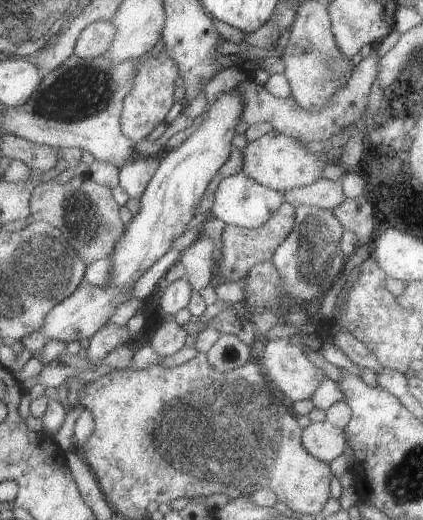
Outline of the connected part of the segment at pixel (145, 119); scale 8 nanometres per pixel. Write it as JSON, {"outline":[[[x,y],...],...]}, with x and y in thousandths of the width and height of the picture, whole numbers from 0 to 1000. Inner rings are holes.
{"outline":[[[395,94],[376,110],[329,112],[324,125],[319,163],[314,175],[296,187],[293,217],[288,219],[288,248],[312,271],[329,273],[369,244],[390,237],[409,198],[414,198],[414,152],[428,146],[428,125],[418,125],[418,113]]]}

